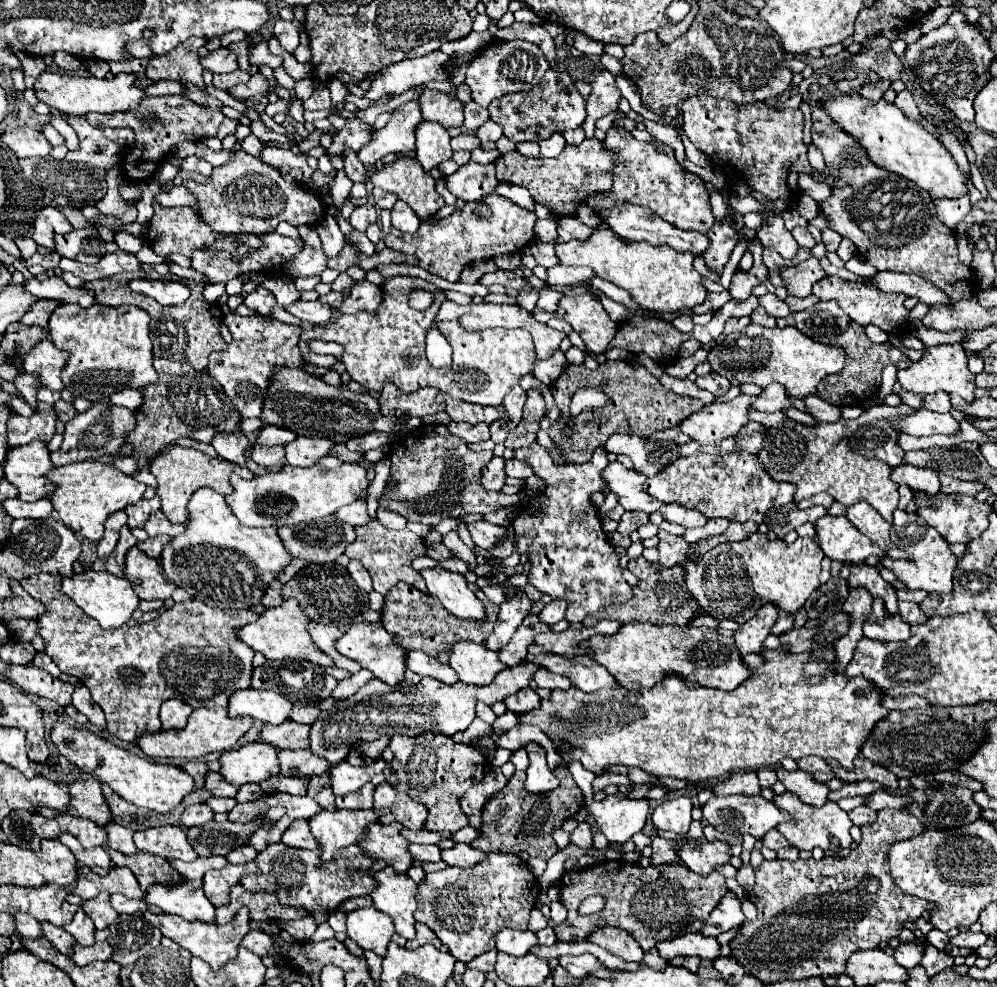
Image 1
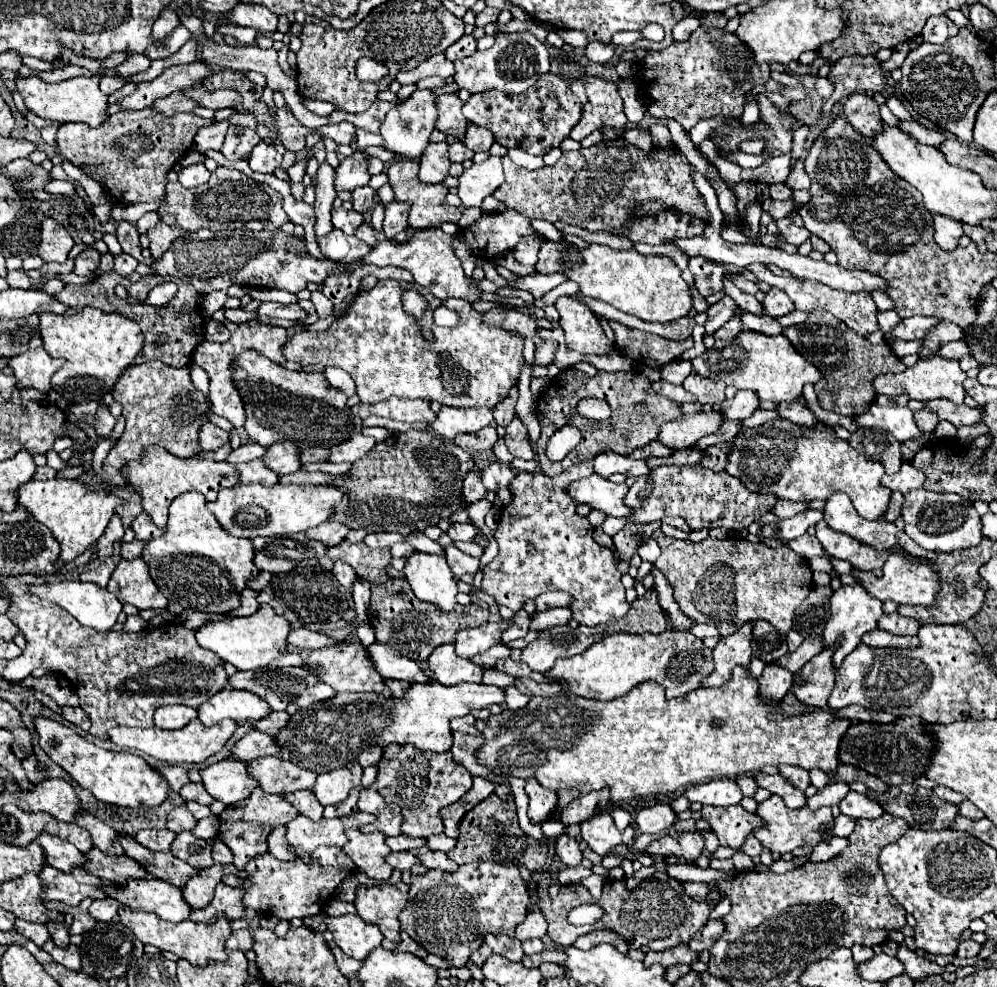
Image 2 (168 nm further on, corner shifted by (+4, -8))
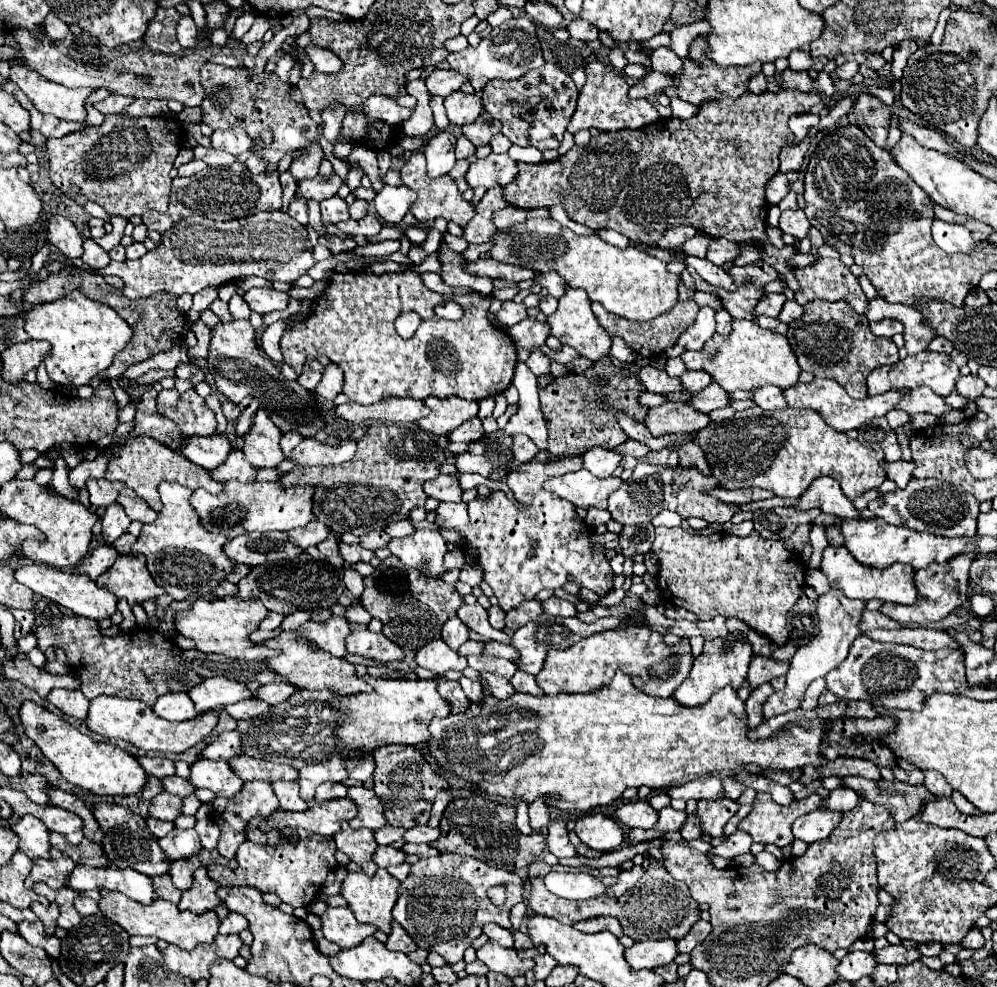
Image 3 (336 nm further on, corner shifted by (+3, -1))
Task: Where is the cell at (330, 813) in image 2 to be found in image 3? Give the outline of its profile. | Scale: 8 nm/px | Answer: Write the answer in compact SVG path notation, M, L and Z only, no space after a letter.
M322 783L322 787L316 789L316 801L346 797L346 789L348 787L344 783Z

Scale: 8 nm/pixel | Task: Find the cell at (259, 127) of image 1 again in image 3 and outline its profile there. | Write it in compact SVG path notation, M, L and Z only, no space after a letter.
M228 129L228 131L214 131L212 137L212 147L226 151L230 155L240 155L250 149L250 137L246 135L244 129Z

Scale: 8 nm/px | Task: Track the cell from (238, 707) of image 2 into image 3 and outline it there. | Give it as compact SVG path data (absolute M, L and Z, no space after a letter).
M228 677L202 679L198 685L194 685L188 691L188 695L200 713L212 711L212 709L222 709L224 705L238 703L244 699L252 699L252 693L248 691L248 687L244 683L232 681Z

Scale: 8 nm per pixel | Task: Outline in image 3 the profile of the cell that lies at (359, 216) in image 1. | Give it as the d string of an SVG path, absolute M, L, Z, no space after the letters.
M338 195L320 201L320 213L322 213L322 221L324 221L324 223L338 223L338 221L350 219L348 205L346 205L346 201L340 199Z

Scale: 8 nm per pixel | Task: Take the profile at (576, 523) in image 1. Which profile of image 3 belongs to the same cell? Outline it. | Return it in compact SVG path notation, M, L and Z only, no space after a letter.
M580 455L556 463L522 463L510 471L510 489L516 499L524 503L524 509L516 509L512 501L500 499L500 493L496 491L490 491L486 499L474 499L468 503L470 523L464 529L458 529L458 533L462 535L464 549L476 553L478 565L484 571L484 581L492 587L498 605L504 611L534 599L540 589L558 589L568 577L574 577L578 585L600 595L606 595L612 589L614 573L604 557L604 547L596 549L590 545L590 529L584 519L576 515L576 507L570 501L542 489L546 477L578 469L582 469Z

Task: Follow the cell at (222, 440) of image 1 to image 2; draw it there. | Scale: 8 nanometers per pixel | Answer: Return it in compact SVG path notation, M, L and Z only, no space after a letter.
M213 422L205 424L205 428L201 428L201 448L205 452L215 452L217 448L225 446L229 442L229 434L225 430L221 430L219 426L215 426Z

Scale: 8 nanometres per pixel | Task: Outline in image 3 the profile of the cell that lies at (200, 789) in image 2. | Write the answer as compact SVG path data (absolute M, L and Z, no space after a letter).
M178 775L164 777L164 779L160 779L160 781L162 781L162 787L164 787L166 791L176 793L176 795L180 795L180 797L188 797L188 795L192 795L192 793L196 791L186 779L182 779L182 777L178 777Z

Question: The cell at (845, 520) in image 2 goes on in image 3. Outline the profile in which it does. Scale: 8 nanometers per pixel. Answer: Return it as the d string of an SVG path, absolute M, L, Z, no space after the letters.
M830 477L814 479L808 489L798 497L798 503L792 505L794 509L812 509L818 507L824 513L842 517L842 519L860 519L860 513L852 505L850 499L844 497L838 483Z

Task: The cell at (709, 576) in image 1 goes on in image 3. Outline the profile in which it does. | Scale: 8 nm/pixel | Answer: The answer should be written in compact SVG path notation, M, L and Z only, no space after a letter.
M656 527L656 539L652 551L660 559L658 589L666 601L684 607L686 611L692 611L694 615L698 615L698 619L712 619L718 615L726 619L736 617L744 621L748 627L752 627L756 633L768 637L776 647L786 645L788 641L786 617L802 593L806 567L800 561L800 557L796 557L792 551L784 547L784 541L762 539L758 531L752 531L748 537L736 537L724 531L702 537L702 535L690 535L682 527L674 527L674 529Z

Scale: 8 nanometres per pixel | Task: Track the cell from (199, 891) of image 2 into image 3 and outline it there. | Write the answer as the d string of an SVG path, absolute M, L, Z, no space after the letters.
M198 855L188 857L188 859L172 861L172 865L170 865L170 877L172 877L172 883L174 883L180 891L190 889L192 873L194 873L194 869L198 869L200 865L202 865L202 861L200 861Z

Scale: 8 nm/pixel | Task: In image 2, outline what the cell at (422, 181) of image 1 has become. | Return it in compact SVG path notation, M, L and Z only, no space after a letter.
M409 158L395 160L389 166L387 176L389 176L389 186L393 188L395 200L411 204L411 212L409 212L409 228L411 230L433 228L433 226L441 226L443 222L459 222L461 210L447 204L447 200L445 200L447 188L443 184L421 184L417 180L417 162L415 160L409 160Z

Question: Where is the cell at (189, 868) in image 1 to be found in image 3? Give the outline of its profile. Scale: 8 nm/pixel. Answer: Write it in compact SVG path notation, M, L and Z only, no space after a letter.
M96 803L92 807L92 813L100 825L100 829L104 831L104 839L102 839L102 849L106 859L110 861L112 867L130 867L138 873L144 873L148 877L156 877L156 875L164 875L170 869L170 859L166 859L166 855L162 853L162 849L158 847L156 837L150 833L150 829L146 827L146 819L140 817L138 813L114 805L114 803Z

